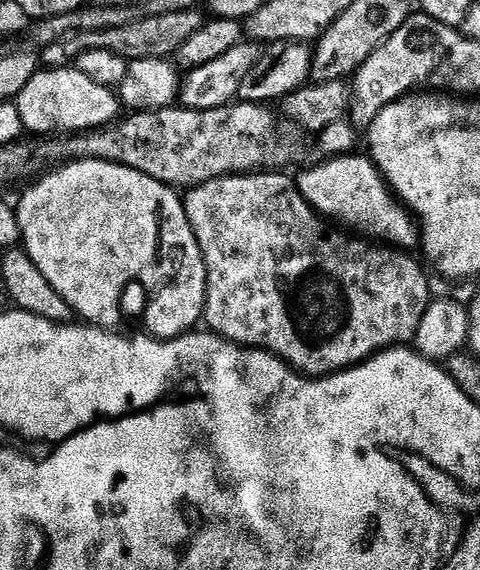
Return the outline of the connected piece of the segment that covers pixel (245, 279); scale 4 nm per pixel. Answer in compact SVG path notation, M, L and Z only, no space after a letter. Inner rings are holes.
M254 172L252 174L230 174L228 178L216 178L192 187L184 195L185 215L195 232L195 240L201 249L207 272L205 285L205 313L203 322L219 338L234 342L236 346L265 350L288 364L306 378L325 378L329 374L340 374L351 366L359 366L366 358L390 348L401 348L412 343L419 332L419 320L427 312L431 297L429 294L430 275L425 275L426 267L412 258L413 254L390 248L384 244L370 244L357 236L350 236L334 228L321 214L309 206L297 190L297 183L285 172Z

